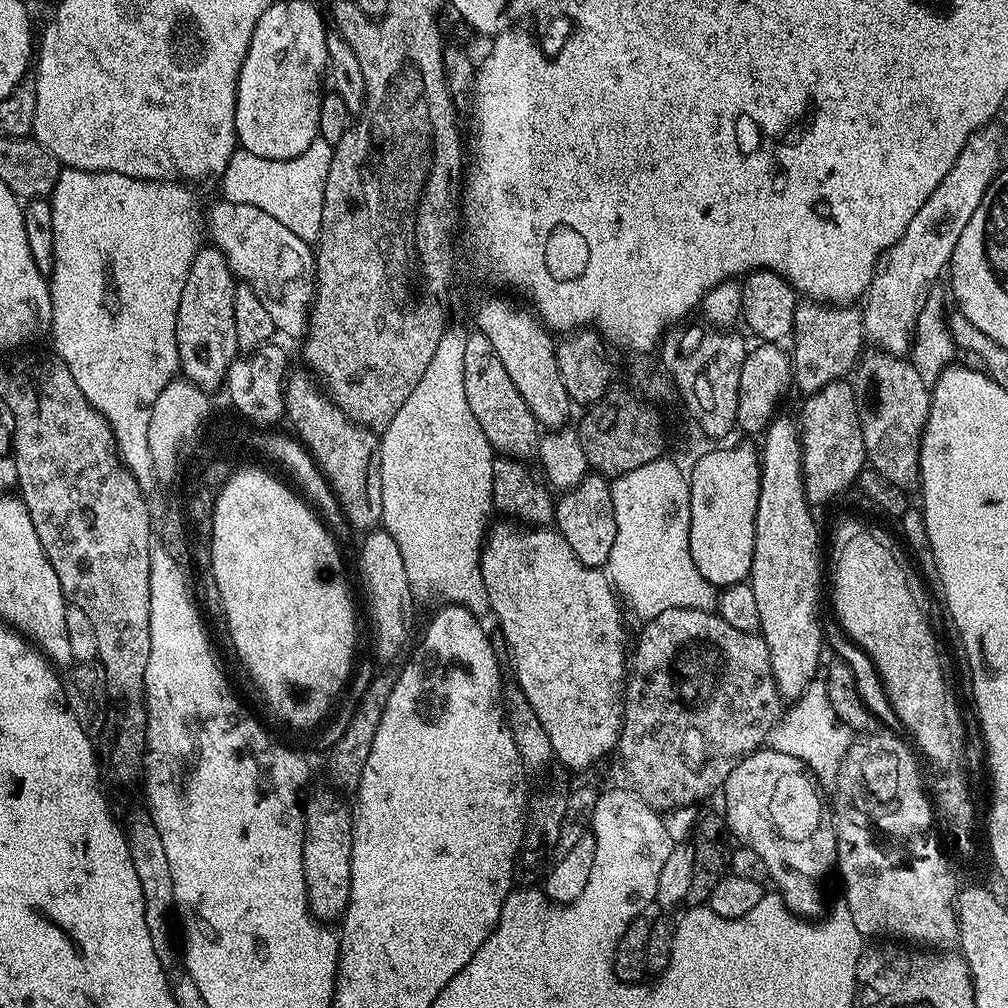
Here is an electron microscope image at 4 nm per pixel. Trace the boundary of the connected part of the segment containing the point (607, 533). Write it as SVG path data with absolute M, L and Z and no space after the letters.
M589 474L578 482L578 486L567 489L564 497L556 500L556 515L554 517L555 531L570 542L570 550L582 562L591 568L603 569L610 558L610 550L614 550L614 498L609 477L599 474Z

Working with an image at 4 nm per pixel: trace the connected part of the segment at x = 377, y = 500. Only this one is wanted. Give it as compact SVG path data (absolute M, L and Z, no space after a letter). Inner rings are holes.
M287 373L284 381L284 416L296 429L295 435L324 471L349 525L363 534L382 521L382 474L380 473L380 436L371 428L355 424L322 391L313 373Z

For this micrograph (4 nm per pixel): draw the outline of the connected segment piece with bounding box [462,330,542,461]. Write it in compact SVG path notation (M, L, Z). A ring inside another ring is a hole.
M475 330L467 333L462 374L466 382L466 402L470 402L470 410L474 418L478 418L478 426L482 426L482 434L486 434L486 442L490 442L493 453L522 461L527 461L528 456L535 457L542 435L541 429L530 406L526 406L526 398L518 394L518 386L514 386L510 374L506 374L506 369L486 334Z

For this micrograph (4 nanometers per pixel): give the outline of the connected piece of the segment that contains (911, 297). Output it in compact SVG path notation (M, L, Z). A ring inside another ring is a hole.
M993 122L979 128L978 131L962 146L954 166L938 182L934 194L922 202L918 214L910 218L910 226L906 226L906 234L894 242L894 246L884 249L880 254L880 259L876 261L876 273L872 276L872 281L866 293L866 299L862 304L862 315L864 317L864 330L876 344L881 344L883 351L888 354L904 354L909 351L910 341L914 336L914 329L918 322L918 314L926 302L928 293L933 291L934 284L932 279L935 278L936 272L940 272L949 267L954 246L958 246L958 238L962 230L966 230L966 222L978 208L978 202L986 194L990 182L996 177L996 173L1001 171L1000 164L1000 147L1004 144L1004 132L998 126L999 123Z

